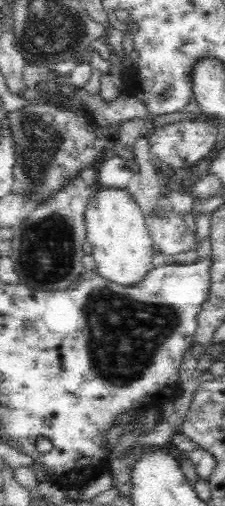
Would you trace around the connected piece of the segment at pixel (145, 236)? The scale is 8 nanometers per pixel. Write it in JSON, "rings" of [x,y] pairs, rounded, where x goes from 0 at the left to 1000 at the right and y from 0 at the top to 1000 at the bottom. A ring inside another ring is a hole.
{"rings":[[[467,372],[413,381],[378,423],[382,476],[409,486],[418,534],[484,559],[551,569],[596,569],[676,536],[689,488],[622,409],[542,375]]]}

